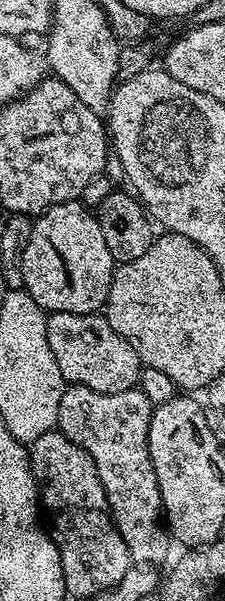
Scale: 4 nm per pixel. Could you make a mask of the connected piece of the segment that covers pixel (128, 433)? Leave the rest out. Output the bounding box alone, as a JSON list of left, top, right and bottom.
[57,385,170,565]

